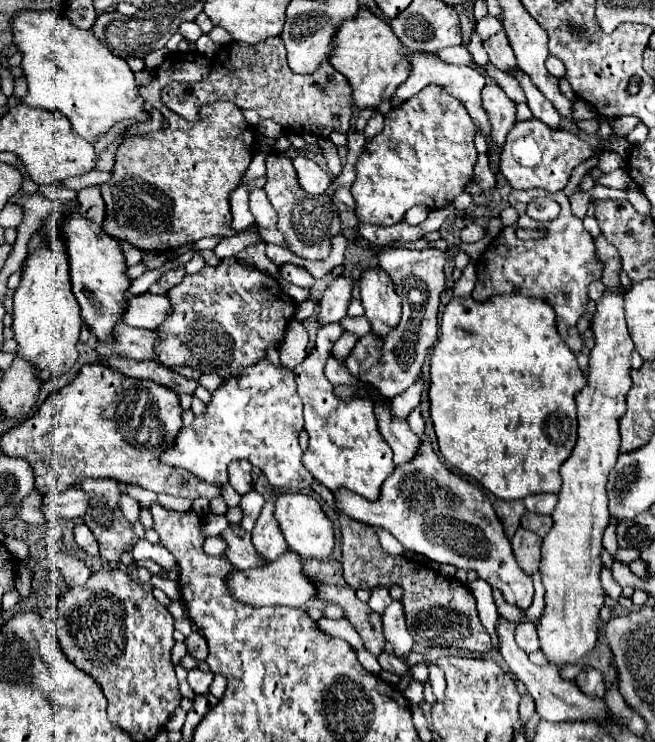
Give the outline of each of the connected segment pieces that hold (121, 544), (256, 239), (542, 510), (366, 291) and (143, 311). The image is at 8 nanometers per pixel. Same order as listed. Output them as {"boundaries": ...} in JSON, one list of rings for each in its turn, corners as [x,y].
{"boundaries":[[[[86,478],[78,484],[82,490],[86,490],[92,496],[90,508],[84,514],[84,522],[86,526],[92,530],[92,534],[96,536],[98,544],[100,544],[100,556],[108,562],[120,562],[124,552],[130,552],[138,540],[138,536],[132,530],[132,524],[120,514],[118,510],[118,500],[120,500],[120,488],[118,482],[114,478]]],[[[252,224],[252,228],[248,228],[248,230],[242,230],[230,238],[222,238],[220,244],[214,248],[214,254],[218,258],[232,258],[232,256],[238,256],[244,248],[260,244],[260,242],[264,242],[264,240],[260,238],[258,224]]],[[[538,494],[538,496],[526,496],[524,506],[528,512],[536,512],[536,514],[552,514],[554,508],[558,504],[558,496],[556,494]]],[[[380,268],[366,270],[358,284],[366,318],[372,324],[370,332],[384,340],[394,328],[398,328],[398,320],[402,318],[402,298],[398,296],[390,276]]],[[[144,292],[144,294],[132,296],[128,300],[128,308],[126,308],[122,322],[126,322],[128,326],[134,326],[134,328],[154,330],[154,328],[158,328],[158,324],[162,324],[162,320],[166,320],[166,316],[170,316],[170,312],[172,312],[172,308],[170,308],[168,296]]]]}

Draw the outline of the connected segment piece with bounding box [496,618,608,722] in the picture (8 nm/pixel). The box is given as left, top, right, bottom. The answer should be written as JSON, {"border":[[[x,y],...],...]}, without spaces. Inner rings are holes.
{"border":[[[498,620],[496,624],[496,632],[498,632],[498,638],[500,638],[500,654],[504,656],[506,664],[510,666],[510,670],[514,672],[514,676],[518,680],[524,682],[526,690],[534,696],[536,700],[536,712],[540,714],[540,718],[548,720],[548,722],[572,722],[572,720],[606,720],[606,704],[604,700],[598,700],[598,698],[590,698],[586,694],[582,694],[576,684],[572,680],[562,680],[560,674],[558,674],[558,666],[554,664],[548,664],[548,666],[536,666],[528,660],[526,652],[522,652],[518,646],[516,646],[516,640],[514,640],[514,628],[516,624],[514,622],[508,622],[508,620]]]}

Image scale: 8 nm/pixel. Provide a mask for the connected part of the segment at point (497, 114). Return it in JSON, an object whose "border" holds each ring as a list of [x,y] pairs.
{"border":[[[486,84],[482,90],[482,106],[490,116],[490,126],[494,128],[494,152],[488,154],[488,159],[490,169],[497,173],[506,134],[516,124],[516,104],[506,96],[506,92],[498,84]]]}

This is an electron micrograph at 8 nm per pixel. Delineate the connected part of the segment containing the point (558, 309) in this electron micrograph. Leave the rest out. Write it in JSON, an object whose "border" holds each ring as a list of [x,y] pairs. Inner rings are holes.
{"border":[[[540,188],[530,190],[530,192],[512,190],[508,202],[512,208],[518,210],[520,218],[516,224],[506,226],[490,242],[486,252],[476,260],[476,286],[472,290],[472,298],[476,302],[484,302],[496,294],[524,294],[524,296],[534,296],[534,298],[544,300],[556,312],[558,332],[562,334],[562,338],[566,340],[570,350],[574,354],[580,354],[584,348],[584,340],[582,340],[576,324],[582,318],[582,314],[586,312],[590,282],[600,280],[602,270],[604,270],[604,264],[596,256],[594,238],[590,236],[590,232],[584,230],[582,220],[570,212],[570,202],[564,192],[542,192]],[[534,196],[554,198],[562,206],[560,216],[546,224],[528,218],[524,214],[524,210],[526,210],[526,204],[530,202],[530,198],[534,198]],[[516,228],[534,228],[534,230],[544,228],[546,234],[538,240],[520,240],[514,234]]]}

